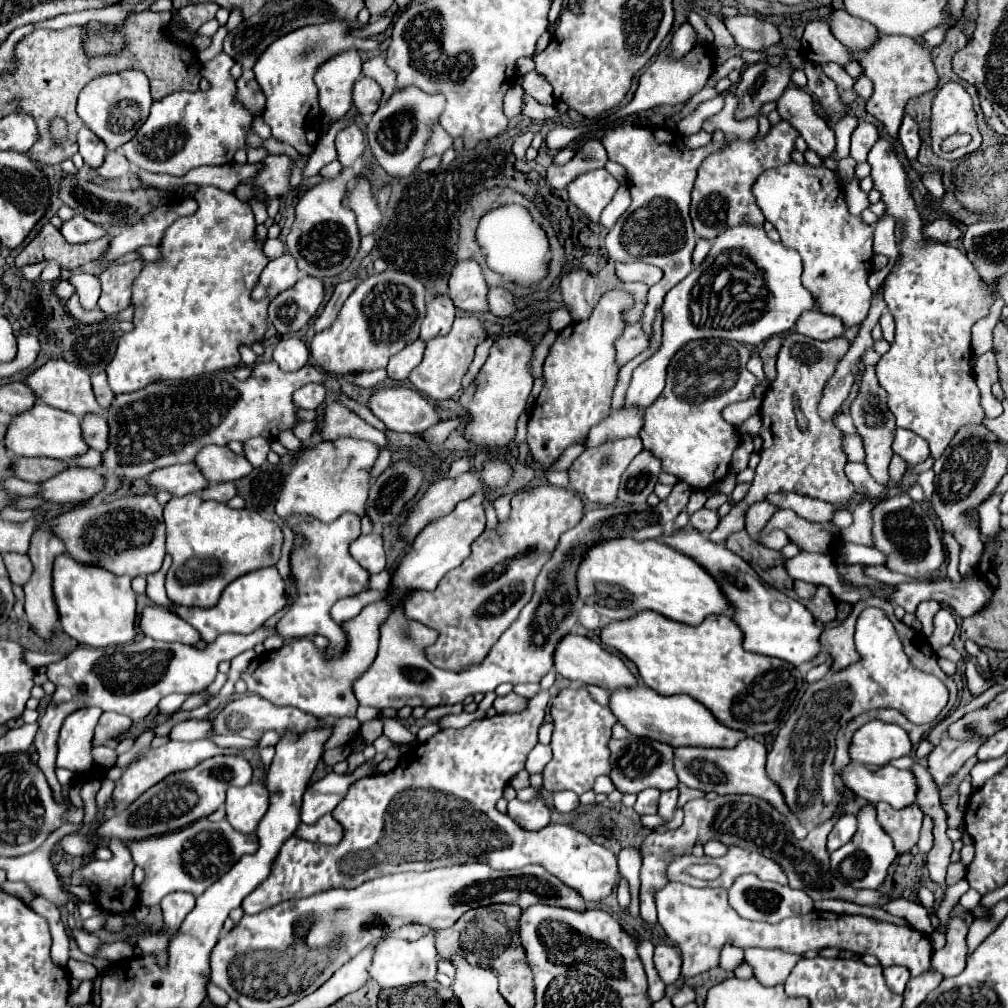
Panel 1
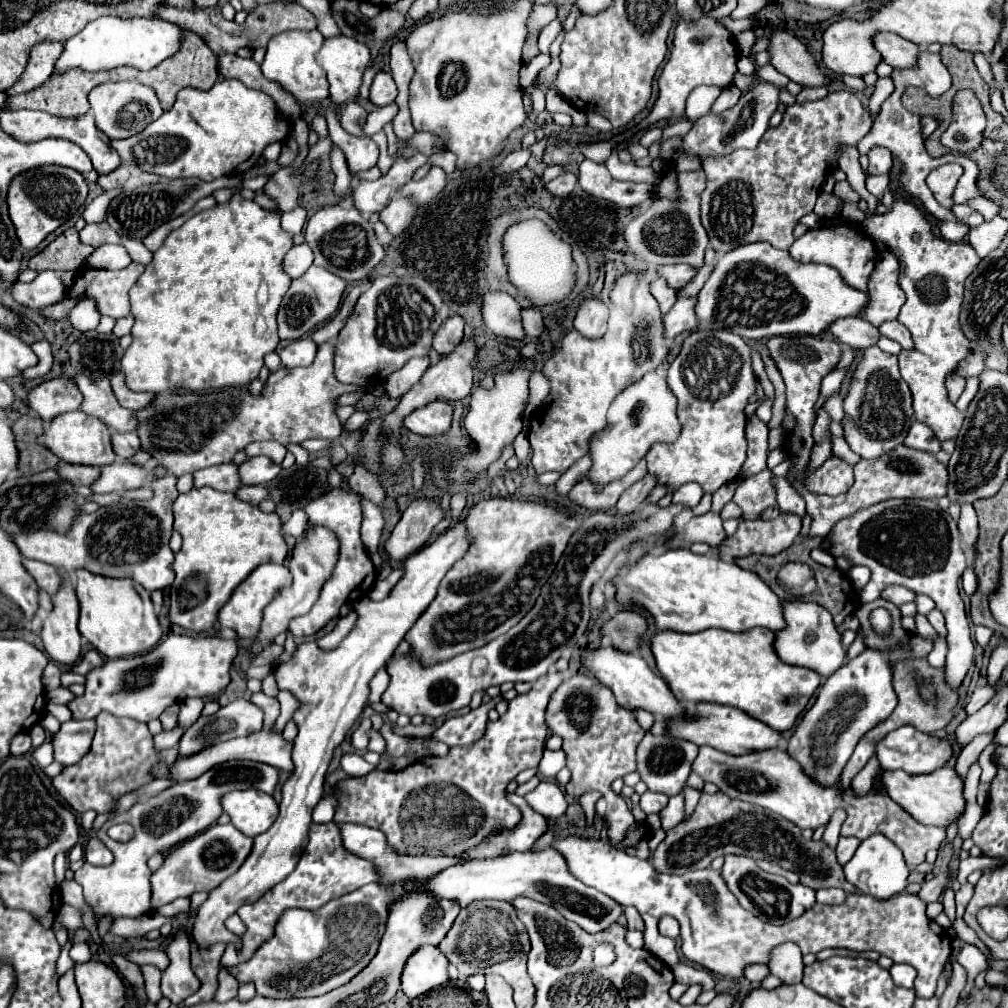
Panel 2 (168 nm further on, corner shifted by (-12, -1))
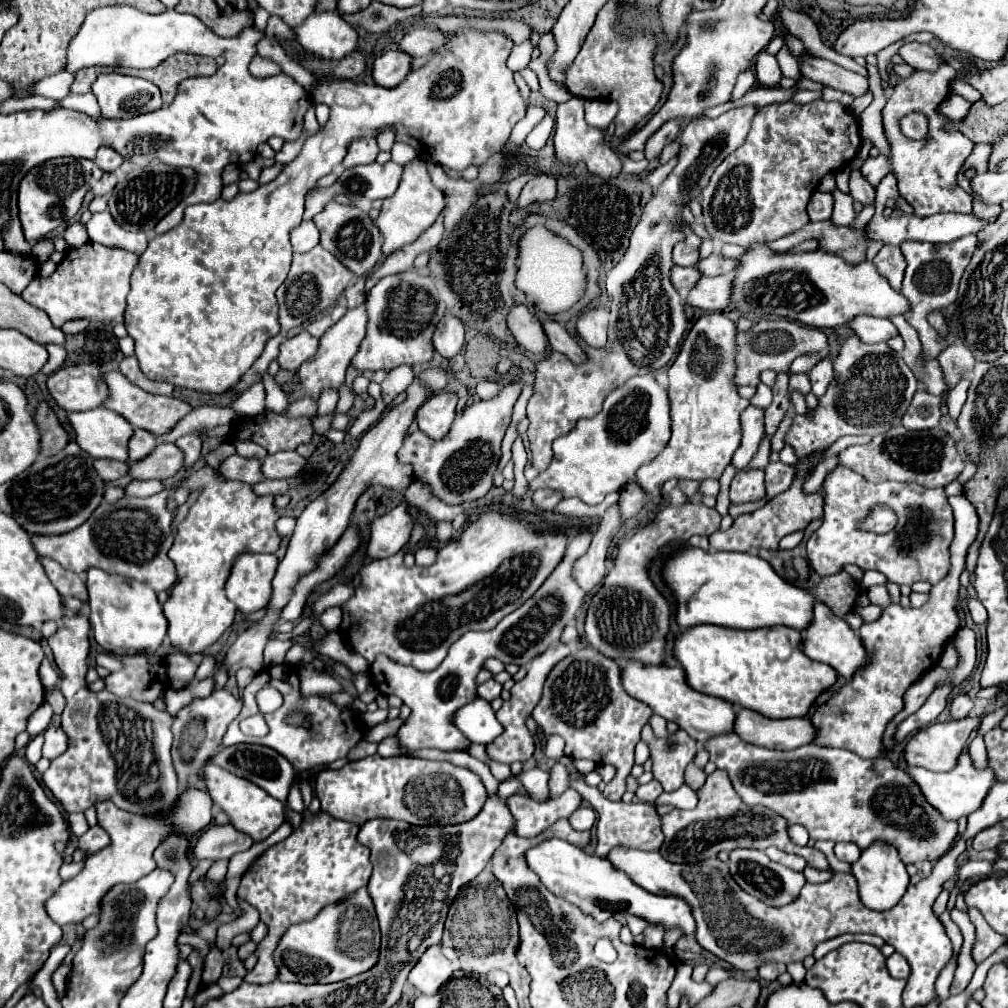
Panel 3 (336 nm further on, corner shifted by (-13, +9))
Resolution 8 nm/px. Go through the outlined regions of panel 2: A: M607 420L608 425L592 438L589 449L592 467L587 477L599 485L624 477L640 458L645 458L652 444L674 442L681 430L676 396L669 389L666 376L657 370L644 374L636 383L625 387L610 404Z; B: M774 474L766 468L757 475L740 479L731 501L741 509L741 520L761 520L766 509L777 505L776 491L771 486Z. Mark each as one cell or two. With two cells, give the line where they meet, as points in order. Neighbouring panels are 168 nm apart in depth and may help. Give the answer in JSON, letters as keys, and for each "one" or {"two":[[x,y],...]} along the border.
{"A":"one","B":"one"}

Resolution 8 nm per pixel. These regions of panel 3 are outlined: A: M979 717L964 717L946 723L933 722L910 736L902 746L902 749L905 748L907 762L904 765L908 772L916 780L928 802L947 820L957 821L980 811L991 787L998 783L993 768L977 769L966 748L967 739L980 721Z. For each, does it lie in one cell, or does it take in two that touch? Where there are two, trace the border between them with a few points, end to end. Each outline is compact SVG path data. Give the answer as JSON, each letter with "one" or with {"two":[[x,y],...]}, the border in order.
{"A":{"two":[[966,748],[960,754],[951,770],[934,771],[920,766],[907,767]]}}

